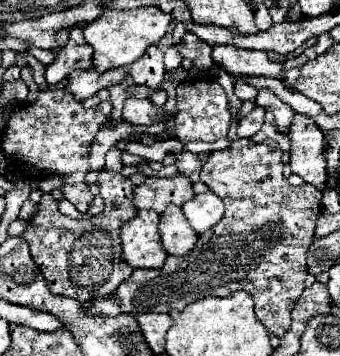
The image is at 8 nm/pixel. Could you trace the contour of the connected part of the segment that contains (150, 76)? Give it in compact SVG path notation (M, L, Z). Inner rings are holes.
M151 45L151 49L147 49L147 53L143 53L143 57L135 61L135 65L127 67L127 71L139 85L149 85L149 87L161 85L165 75L163 51L157 45Z

